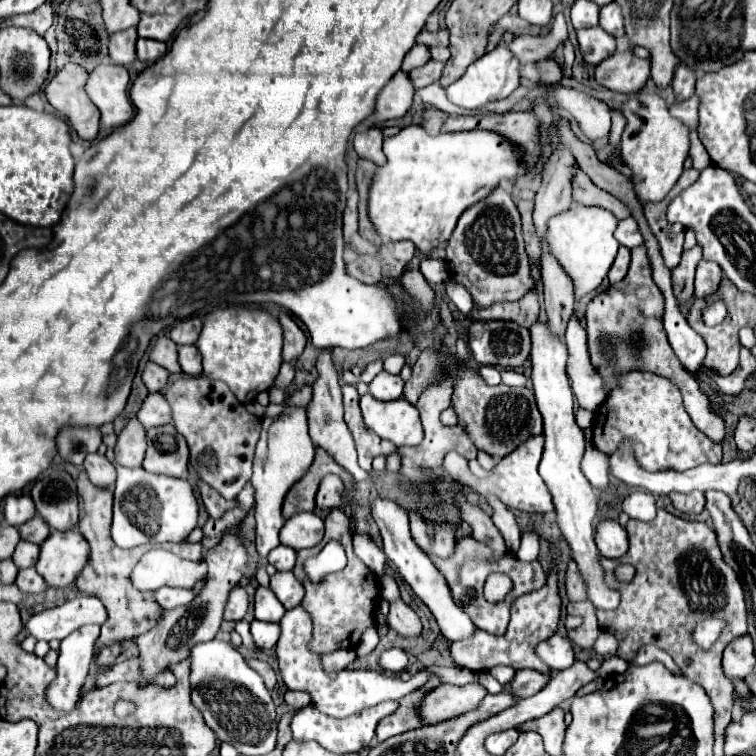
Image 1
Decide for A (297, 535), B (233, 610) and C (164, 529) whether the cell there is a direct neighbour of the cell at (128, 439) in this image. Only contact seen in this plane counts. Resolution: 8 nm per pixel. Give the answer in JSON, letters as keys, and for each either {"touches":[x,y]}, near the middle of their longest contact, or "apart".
{"A":"apart","B":"apart","C":{"touches":[128,467]}}

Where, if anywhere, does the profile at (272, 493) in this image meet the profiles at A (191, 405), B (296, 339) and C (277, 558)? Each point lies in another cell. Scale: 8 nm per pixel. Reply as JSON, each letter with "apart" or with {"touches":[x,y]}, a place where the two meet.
{"A":{"touches":[254,449]},"B":"apart","C":{"touches":[271,550]}}

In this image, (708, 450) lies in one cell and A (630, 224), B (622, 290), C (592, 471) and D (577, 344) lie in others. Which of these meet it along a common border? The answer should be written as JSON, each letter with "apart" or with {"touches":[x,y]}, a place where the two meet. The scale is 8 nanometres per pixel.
{"A":"apart","B":{"touches":[679,391]},"C":{"touches":[599,449]},"D":{"touches":[601,403]}}

